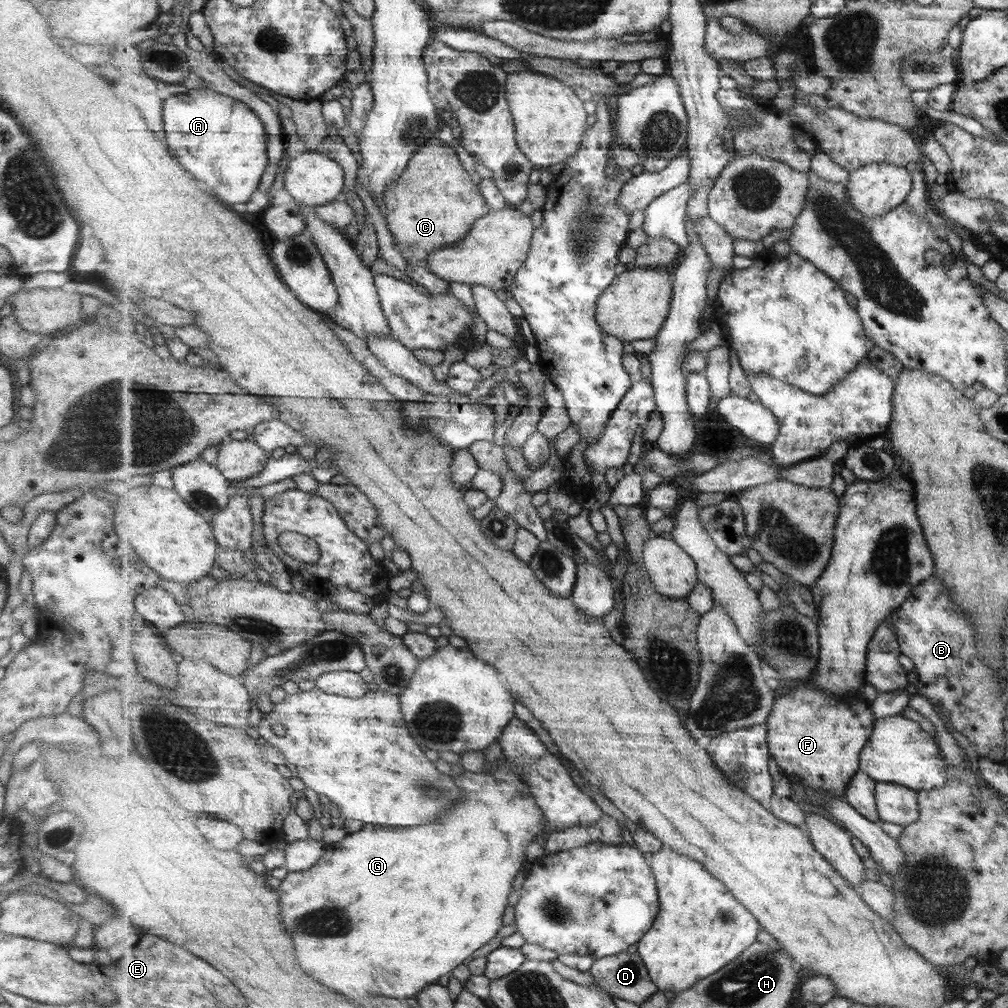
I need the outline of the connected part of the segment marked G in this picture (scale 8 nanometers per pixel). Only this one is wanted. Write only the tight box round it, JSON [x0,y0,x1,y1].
[277,759,551,1006]

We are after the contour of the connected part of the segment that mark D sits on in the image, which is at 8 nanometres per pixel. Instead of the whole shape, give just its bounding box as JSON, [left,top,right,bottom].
[589,952,659,1006]

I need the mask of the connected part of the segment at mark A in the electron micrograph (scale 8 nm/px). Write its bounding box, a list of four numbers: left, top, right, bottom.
[163,86,270,207]

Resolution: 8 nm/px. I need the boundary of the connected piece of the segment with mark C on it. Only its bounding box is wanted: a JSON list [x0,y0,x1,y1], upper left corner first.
[383,137,492,267]

